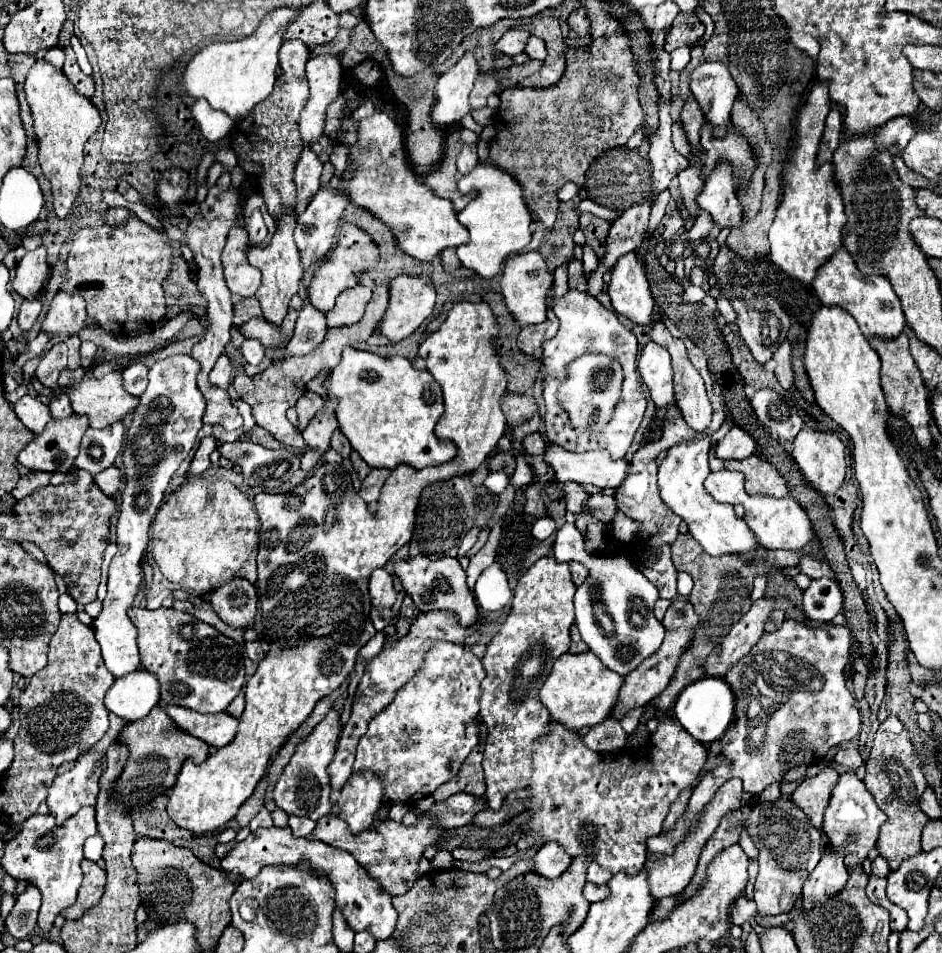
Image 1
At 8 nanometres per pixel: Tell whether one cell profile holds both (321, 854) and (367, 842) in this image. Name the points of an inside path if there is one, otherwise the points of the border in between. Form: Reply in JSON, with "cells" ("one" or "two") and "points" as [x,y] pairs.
{"cells":"two","points":[[315,839],[325,842],[329,846],[335,846],[335,848],[342,848],[350,852],[355,857],[355,860],[367,871],[367,874],[377,881]]}

